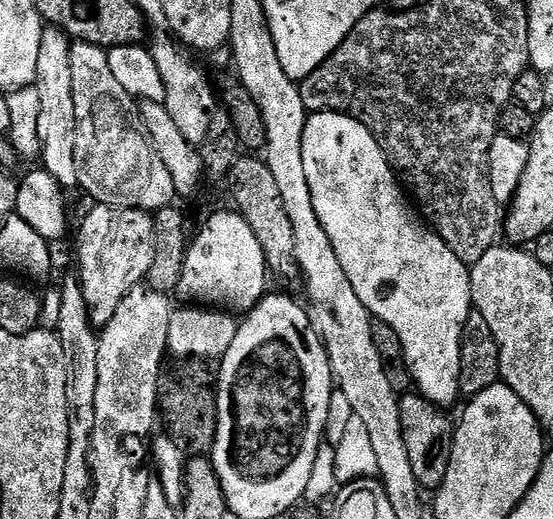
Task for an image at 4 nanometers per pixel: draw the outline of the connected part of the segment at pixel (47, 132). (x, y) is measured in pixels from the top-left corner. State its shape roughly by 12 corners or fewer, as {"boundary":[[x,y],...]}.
{"boundary":[[44,28],[33,88],[41,165],[78,186],[72,38]]}

